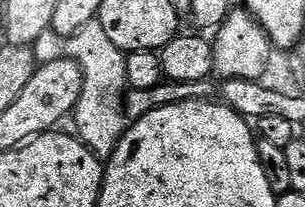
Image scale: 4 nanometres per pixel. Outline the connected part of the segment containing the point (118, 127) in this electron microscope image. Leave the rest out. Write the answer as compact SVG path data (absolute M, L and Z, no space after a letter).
M100 22L88 23L79 33L69 39L63 40L60 35L47 30L32 44L33 53L37 56L38 64L50 63L62 58L61 46L65 46L64 54L74 59L81 66L85 84L81 90L81 100L77 102L75 120L77 119L76 138L80 139L86 147L90 147L98 157L108 157L113 154L117 143L125 133L127 120L123 106L123 96L127 91L125 82L126 52L121 51L103 33Z

